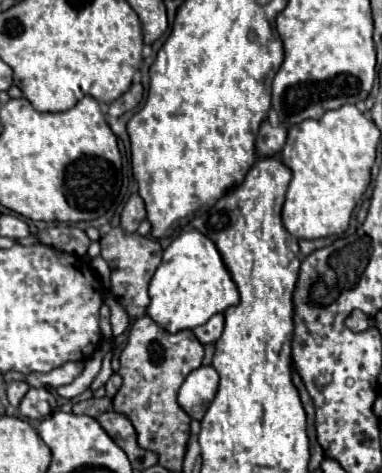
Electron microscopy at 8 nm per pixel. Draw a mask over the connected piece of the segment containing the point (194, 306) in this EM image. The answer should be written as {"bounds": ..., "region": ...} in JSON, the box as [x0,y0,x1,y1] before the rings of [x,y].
{"bounds":[146,228,240,332],"region":[[[196,228],[180,232],[164,250],[162,262],[150,282],[148,296],[150,304],[146,308],[146,314],[166,332],[194,330],[196,326],[206,324],[214,314],[224,312],[226,308],[240,302],[238,288],[216,244]]]}

